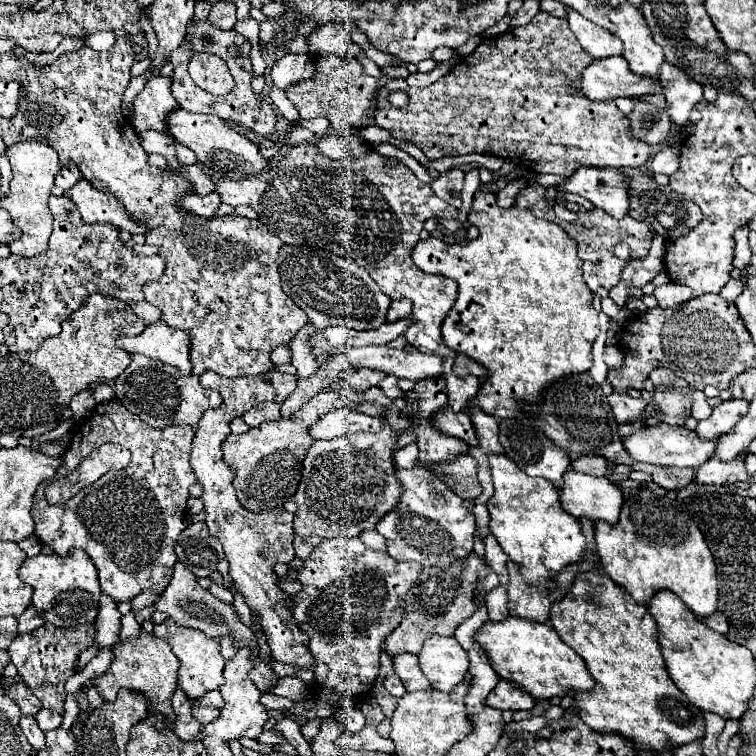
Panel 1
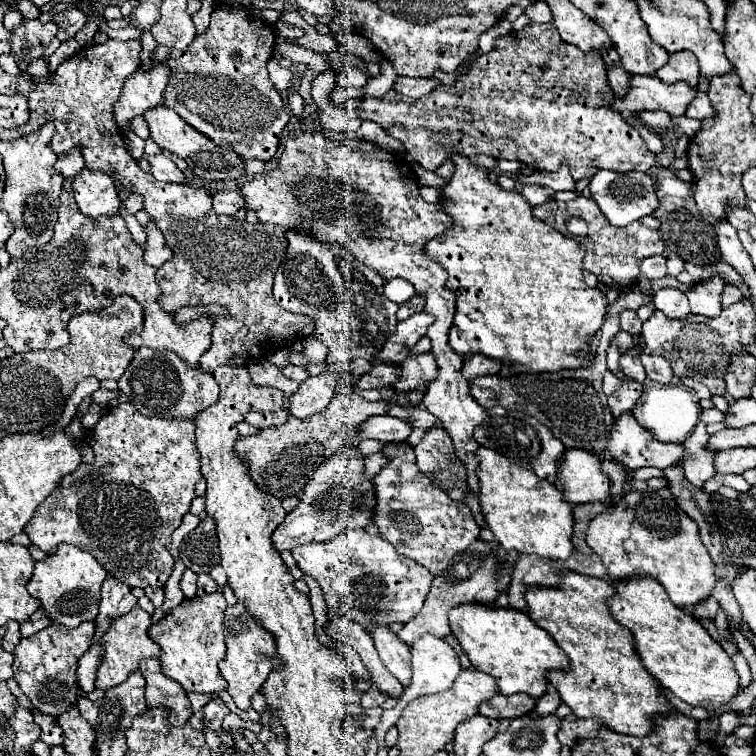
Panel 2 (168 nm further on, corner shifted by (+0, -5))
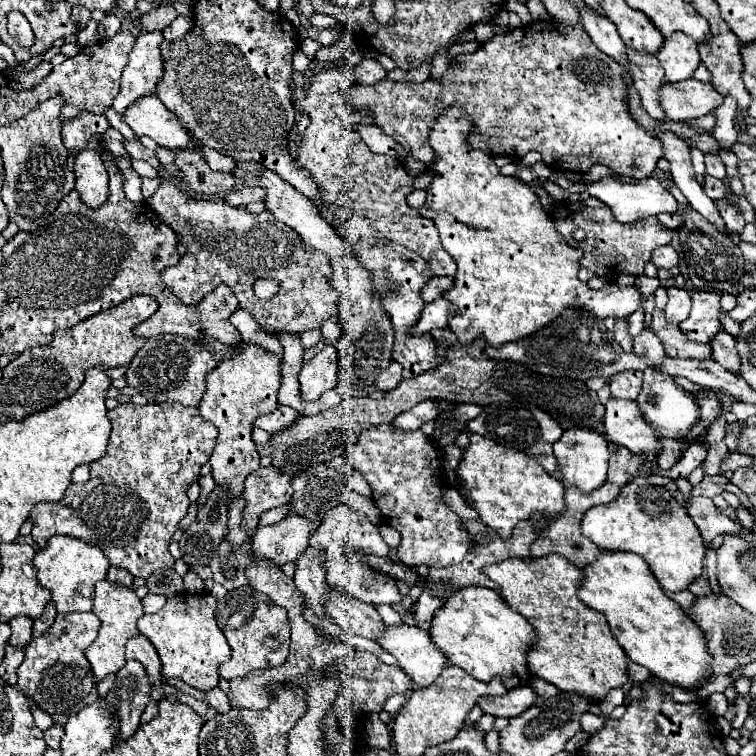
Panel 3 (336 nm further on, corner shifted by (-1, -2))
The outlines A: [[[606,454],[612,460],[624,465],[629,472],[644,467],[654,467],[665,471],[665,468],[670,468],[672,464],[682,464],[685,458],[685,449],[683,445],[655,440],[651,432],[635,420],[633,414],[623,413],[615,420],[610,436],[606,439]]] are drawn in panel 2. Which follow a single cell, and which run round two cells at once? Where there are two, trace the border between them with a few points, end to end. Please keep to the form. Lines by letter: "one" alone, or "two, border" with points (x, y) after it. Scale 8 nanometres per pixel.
A: one

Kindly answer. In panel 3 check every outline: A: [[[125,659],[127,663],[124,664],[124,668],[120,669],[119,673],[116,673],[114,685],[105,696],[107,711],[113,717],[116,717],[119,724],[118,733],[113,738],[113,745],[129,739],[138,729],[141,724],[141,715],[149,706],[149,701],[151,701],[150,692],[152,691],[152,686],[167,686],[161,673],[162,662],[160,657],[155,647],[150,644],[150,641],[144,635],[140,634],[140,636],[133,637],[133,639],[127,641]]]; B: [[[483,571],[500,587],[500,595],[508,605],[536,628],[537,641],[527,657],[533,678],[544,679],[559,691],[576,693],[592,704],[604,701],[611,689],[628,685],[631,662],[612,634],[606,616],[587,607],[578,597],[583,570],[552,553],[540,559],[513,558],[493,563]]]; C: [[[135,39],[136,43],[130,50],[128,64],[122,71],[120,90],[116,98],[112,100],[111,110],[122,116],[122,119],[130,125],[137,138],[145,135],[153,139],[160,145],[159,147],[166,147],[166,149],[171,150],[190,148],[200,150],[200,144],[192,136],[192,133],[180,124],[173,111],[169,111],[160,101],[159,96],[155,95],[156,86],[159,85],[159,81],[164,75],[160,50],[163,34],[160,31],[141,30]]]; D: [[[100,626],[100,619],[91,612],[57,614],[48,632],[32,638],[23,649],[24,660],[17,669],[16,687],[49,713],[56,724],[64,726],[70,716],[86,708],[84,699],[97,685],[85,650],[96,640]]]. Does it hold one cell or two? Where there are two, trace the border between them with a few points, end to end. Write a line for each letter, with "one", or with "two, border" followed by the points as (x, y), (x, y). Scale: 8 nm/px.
A: two, border (127, 660), (137, 660), (142, 665), (152, 685)
B: one
C: two, border (154, 94), (138, 99), (122, 116)
D: one

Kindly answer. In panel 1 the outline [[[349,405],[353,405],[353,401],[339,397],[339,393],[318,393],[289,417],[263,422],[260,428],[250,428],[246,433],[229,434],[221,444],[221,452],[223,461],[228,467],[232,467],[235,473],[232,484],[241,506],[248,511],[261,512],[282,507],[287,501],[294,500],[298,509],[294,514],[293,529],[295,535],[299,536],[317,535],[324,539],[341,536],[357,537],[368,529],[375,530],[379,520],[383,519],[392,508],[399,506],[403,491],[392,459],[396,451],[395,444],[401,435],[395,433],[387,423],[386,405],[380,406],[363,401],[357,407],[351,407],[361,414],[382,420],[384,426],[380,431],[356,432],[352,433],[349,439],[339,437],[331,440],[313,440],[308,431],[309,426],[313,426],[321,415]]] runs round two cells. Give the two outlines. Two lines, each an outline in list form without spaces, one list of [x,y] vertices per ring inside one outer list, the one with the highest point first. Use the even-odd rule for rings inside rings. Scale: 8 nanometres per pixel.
[[[318,393],[289,417],[263,422],[260,428],[250,428],[246,433],[229,434],[221,444],[221,452],[223,461],[235,473],[232,484],[241,506],[248,511],[261,512],[282,507],[292,500],[302,477],[303,458],[314,443],[309,426],[328,411],[349,405],[353,405],[353,401],[339,397],[339,393]]]
[[[363,401],[357,407],[351,407],[355,411],[376,417],[382,420],[384,426],[376,432],[356,432],[351,437],[339,437],[331,440],[314,440],[303,458],[302,477],[292,496],[292,500],[298,505],[294,514],[293,529],[295,535],[317,535],[324,539],[335,537],[357,537],[363,531],[375,530],[379,520],[383,519],[392,508],[398,507],[402,497],[403,486],[396,476],[396,466],[393,462],[395,444],[401,435],[391,429],[385,417],[386,405],[376,405],[373,402]]]

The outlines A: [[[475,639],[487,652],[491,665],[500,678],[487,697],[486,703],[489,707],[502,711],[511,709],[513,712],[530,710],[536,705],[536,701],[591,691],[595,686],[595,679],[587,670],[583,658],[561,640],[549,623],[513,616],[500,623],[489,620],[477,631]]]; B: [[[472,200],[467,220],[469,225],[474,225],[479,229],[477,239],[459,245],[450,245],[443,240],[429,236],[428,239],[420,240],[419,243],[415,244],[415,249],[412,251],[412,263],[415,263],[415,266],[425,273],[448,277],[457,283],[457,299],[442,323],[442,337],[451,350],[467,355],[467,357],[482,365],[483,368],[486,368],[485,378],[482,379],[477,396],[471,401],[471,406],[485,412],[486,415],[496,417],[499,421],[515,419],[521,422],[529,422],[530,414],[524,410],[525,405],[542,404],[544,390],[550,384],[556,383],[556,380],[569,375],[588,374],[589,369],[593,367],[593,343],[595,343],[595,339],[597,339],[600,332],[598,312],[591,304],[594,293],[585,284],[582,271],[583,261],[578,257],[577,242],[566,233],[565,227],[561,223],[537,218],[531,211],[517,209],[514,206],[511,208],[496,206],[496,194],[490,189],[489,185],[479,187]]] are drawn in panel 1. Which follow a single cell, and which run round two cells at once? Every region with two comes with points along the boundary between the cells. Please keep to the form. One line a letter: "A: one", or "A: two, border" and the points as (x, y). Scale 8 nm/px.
A: two, border (500, 678), (509, 679), (526, 690), (536, 700)
B: one

